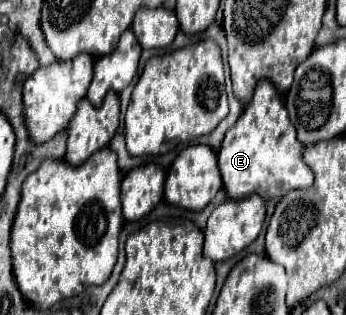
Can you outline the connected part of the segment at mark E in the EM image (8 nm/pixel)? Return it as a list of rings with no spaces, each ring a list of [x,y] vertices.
[[[262,79],[254,91],[254,99],[246,105],[236,125],[228,129],[218,151],[218,169],[228,197],[242,199],[258,193],[262,199],[282,199],[292,189],[310,187],[314,175],[302,161],[302,149],[304,145],[296,139],[294,125],[288,119],[280,95],[270,81]]]

